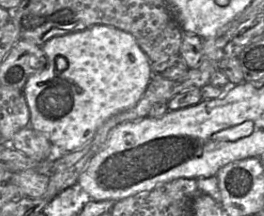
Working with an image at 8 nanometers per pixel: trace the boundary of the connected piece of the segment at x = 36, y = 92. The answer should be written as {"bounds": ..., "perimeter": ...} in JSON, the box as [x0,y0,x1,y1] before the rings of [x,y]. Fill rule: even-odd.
{"bounds":[22,24,153,153],"perimeter":[[[96,24],[80,32],[55,36],[41,47],[47,64],[43,70],[28,78],[22,90],[30,112],[29,125],[44,134],[52,145],[58,146],[64,153],[77,150],[89,142],[111,116],[134,107],[153,76],[151,62],[135,37],[114,26]],[[58,57],[67,60],[68,66],[63,71],[57,69]]]}

